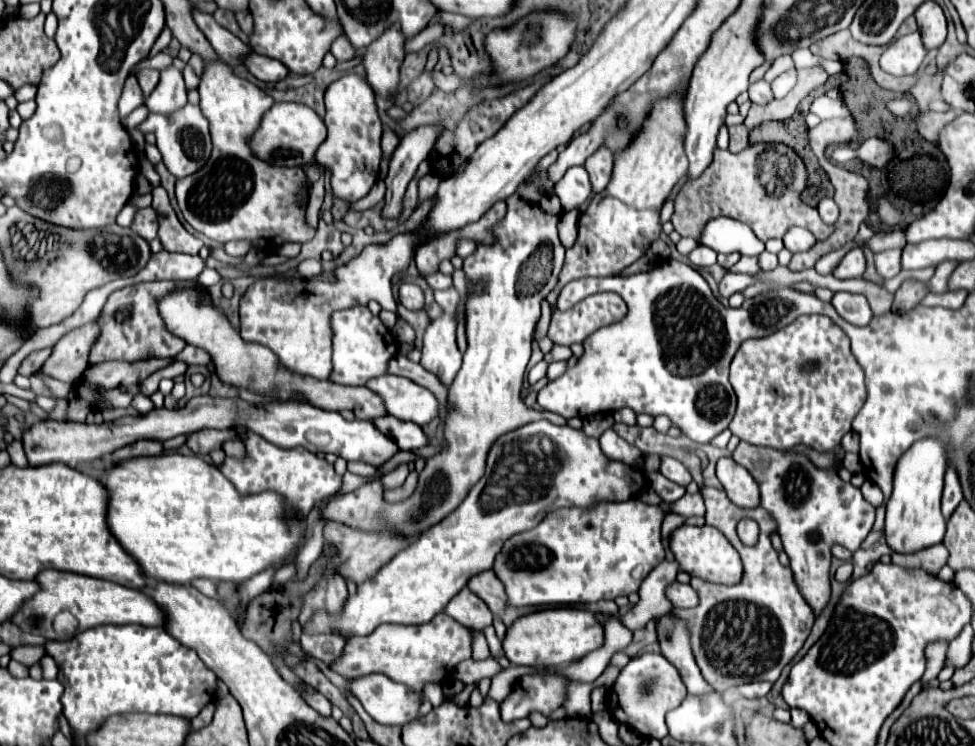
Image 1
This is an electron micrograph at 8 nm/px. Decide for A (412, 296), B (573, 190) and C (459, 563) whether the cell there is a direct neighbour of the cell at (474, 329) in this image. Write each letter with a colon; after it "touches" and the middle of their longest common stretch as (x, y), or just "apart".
A: apart
B: touches (557, 198)
C: touches (485, 467)

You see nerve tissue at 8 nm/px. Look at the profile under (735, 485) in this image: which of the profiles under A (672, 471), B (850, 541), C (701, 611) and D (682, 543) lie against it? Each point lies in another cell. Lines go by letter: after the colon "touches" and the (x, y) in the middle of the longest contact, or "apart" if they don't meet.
A: apart
B: touches (750, 474)
C: touches (734, 502)
D: apart

